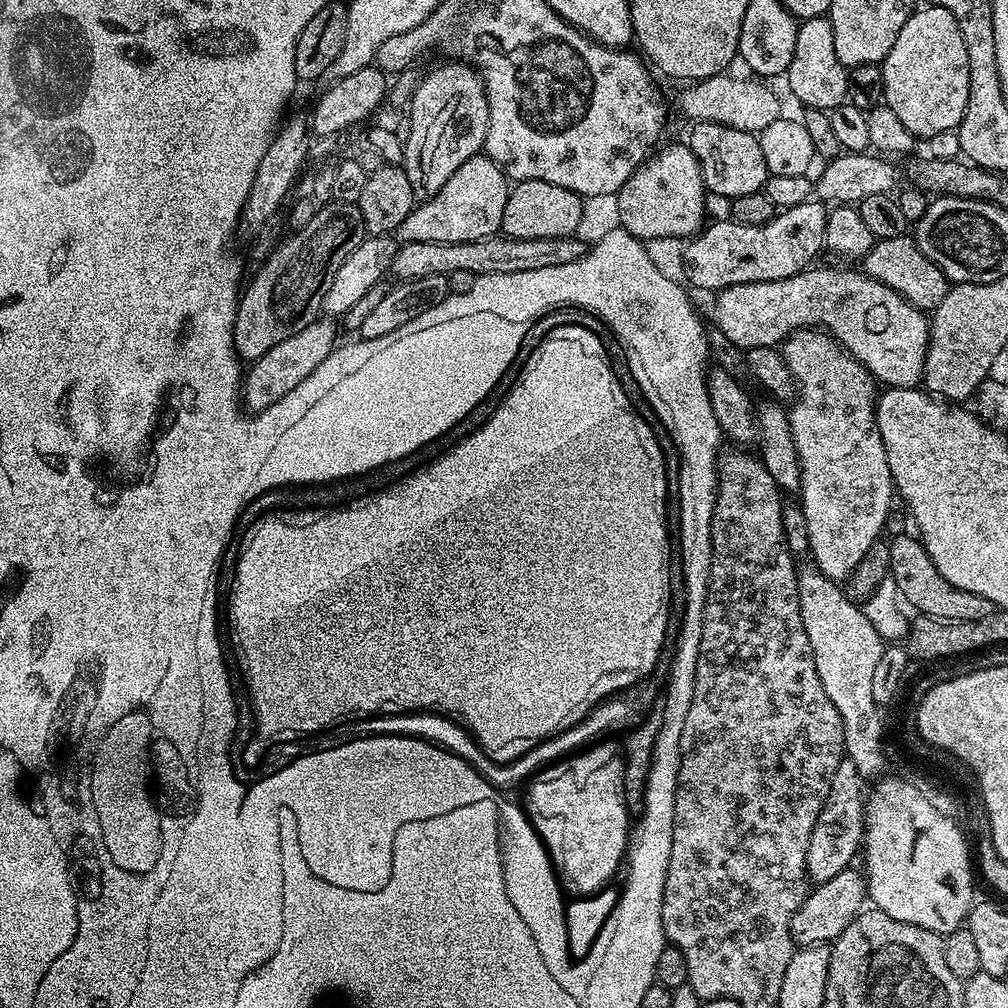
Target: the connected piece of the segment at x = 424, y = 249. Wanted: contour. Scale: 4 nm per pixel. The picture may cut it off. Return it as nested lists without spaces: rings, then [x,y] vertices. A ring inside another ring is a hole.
[[[503,234],[487,236],[486,238],[474,238],[474,242],[462,242],[461,244],[439,244],[438,242],[414,242],[409,240],[401,243],[394,254],[390,272],[397,281],[403,282],[414,278],[426,278],[427,276],[448,276],[454,270],[468,270],[474,277],[486,274],[518,274],[522,270],[543,270],[546,266],[566,266],[566,262],[574,262],[582,258],[586,251],[586,244],[576,236],[566,238],[536,238],[515,240]]]

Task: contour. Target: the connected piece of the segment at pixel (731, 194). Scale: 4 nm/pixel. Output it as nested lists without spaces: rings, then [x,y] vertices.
[[[714,122],[693,123],[692,133],[686,143],[702,170],[705,189],[713,196],[735,198],[742,194],[754,194],[763,189],[770,175],[766,158],[762,158],[762,146],[757,133],[731,128]]]

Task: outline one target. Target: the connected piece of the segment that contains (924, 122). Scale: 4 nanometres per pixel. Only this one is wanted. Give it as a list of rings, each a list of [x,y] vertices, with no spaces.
[[[931,6],[917,7],[912,17],[898,30],[898,38],[894,38],[894,46],[890,46],[890,54],[882,61],[884,69],[883,103],[898,114],[898,118],[917,138],[950,132],[960,127],[962,114],[966,114],[966,102],[970,94],[970,66],[966,58],[966,42],[962,38],[962,30],[945,8]]]

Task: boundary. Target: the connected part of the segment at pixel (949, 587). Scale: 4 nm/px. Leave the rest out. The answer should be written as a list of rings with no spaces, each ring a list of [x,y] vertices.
[[[915,535],[912,536],[896,536],[888,548],[888,568],[892,571],[889,572],[890,579],[896,583],[896,591],[903,603],[909,609],[917,608],[915,611],[919,615],[940,621],[974,623],[989,618],[994,611],[990,598],[982,598],[982,594],[974,594],[970,590],[958,590],[958,586],[946,582],[946,578],[938,574],[938,566],[934,566],[923,543]]]

